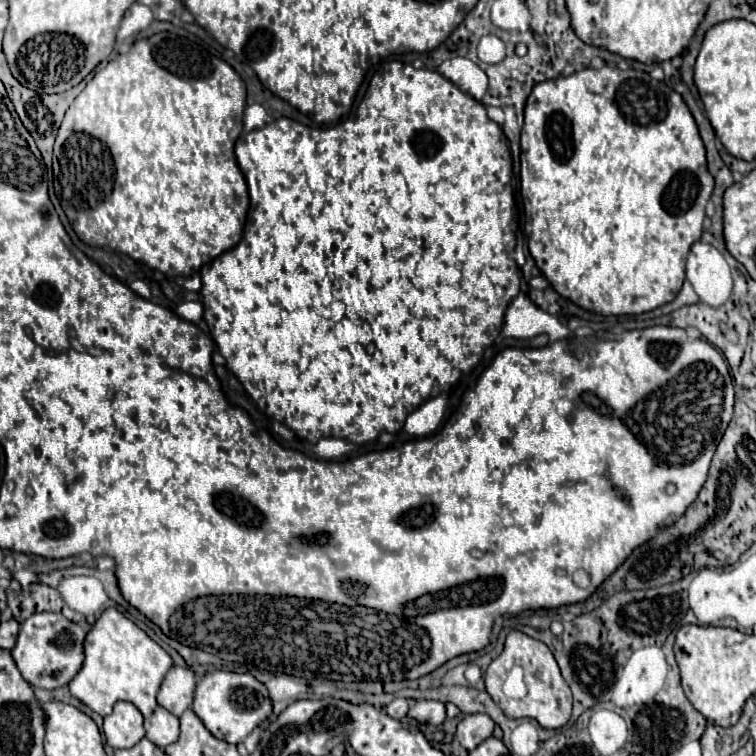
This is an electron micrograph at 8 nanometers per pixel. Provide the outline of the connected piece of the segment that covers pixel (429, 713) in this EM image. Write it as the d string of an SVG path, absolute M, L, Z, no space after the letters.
M415 700L411 702L409 716L415 718L417 722L439 726L445 720L445 704L437 700Z

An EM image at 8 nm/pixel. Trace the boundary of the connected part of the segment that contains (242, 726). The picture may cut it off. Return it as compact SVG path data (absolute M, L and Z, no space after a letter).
M215 670L199 680L195 688L193 710L215 738L227 740L229 744L239 744L251 734L253 728L257 728L265 718L271 716L273 704L265 684L261 684L251 674Z

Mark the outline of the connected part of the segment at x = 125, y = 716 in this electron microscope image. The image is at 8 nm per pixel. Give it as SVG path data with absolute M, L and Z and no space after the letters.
M117 702L103 724L105 740L113 748L131 748L143 736L143 716L131 702Z

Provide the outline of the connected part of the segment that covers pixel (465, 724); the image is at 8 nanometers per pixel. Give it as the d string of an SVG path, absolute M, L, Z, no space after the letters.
M471 714L465 716L459 724L457 724L457 732L455 732L455 740L467 748L473 750L477 748L483 740L487 740L489 736L493 736L493 728L495 722L487 716L487 714Z

